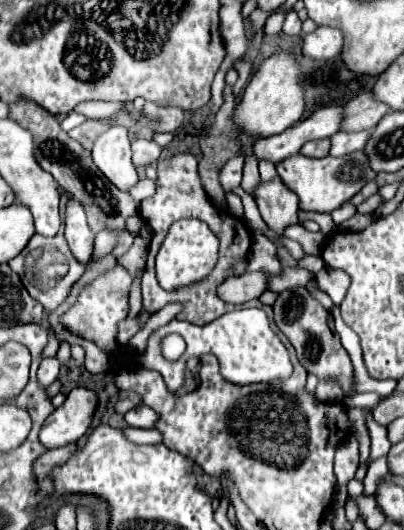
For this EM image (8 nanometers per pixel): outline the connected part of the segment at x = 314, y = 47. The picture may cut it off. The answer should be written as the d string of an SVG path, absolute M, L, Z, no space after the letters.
M319 26L303 38L303 54L315 60L337 58L343 52L343 32L339 28Z

